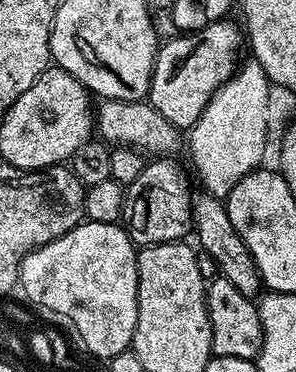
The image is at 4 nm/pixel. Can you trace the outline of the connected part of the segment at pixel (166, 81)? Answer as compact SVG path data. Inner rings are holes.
M228 22L211 23L201 31L177 34L177 39L170 40L165 47L163 44L157 50L147 102L151 103L154 109L158 109L158 113L162 113L162 117L166 117L166 121L170 121L175 127L191 129L198 117L202 117L216 90L236 74L241 62L242 31Z

